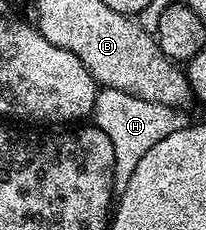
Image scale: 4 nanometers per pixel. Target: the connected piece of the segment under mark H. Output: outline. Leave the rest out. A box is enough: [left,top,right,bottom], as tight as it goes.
[93,88,189,192]

